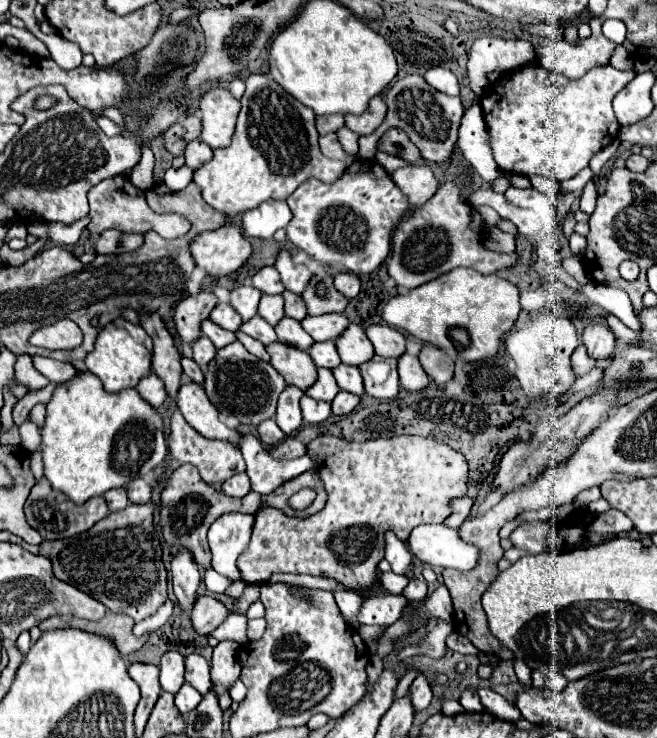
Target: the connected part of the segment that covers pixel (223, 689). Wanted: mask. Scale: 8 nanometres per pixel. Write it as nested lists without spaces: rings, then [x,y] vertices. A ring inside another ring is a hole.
[[[222,640],[214,648],[212,656],[212,680],[214,680],[214,692],[220,696],[220,708],[228,710],[230,700],[230,688],[240,676],[240,662],[236,658],[238,644],[232,640]]]

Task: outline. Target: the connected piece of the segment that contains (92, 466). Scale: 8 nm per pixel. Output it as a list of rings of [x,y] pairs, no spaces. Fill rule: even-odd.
[[[92,372],[76,374],[58,386],[46,404],[46,424],[42,428],[44,476],[52,488],[70,496],[72,502],[84,504],[110,488],[126,486],[136,476],[144,476],[158,466],[166,456],[166,438],[164,422],[156,408],[162,406],[166,396],[164,382],[154,372],[144,376],[136,388],[114,394],[108,394],[100,378]],[[146,400],[156,404],[156,408]],[[128,426],[146,428],[148,434],[126,432]]]

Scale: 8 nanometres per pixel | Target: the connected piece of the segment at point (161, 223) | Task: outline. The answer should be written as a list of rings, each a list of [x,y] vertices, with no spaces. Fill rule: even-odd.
[[[114,176],[110,180],[104,180],[100,184],[96,184],[90,192],[88,192],[88,202],[90,202],[90,226],[88,232],[104,232],[108,228],[120,230],[120,232],[136,232],[136,234],[146,234],[150,230],[158,232],[162,238],[180,238],[190,230],[190,222],[184,216],[176,214],[156,214],[150,210],[150,206],[146,204],[146,192],[138,190],[136,186],[132,186],[130,180],[122,178],[122,176]]]

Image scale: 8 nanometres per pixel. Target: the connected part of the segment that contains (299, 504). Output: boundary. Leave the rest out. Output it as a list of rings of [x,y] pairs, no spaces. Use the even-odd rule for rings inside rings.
[[[304,488],[304,490],[300,490],[298,494],[294,494],[294,496],[290,498],[290,506],[292,506],[294,510],[304,510],[306,506],[312,504],[314,496],[316,496],[316,490],[312,490],[312,488]],[[308,494],[310,494],[310,496],[308,496]],[[306,496],[308,496],[310,500],[306,500]]]

